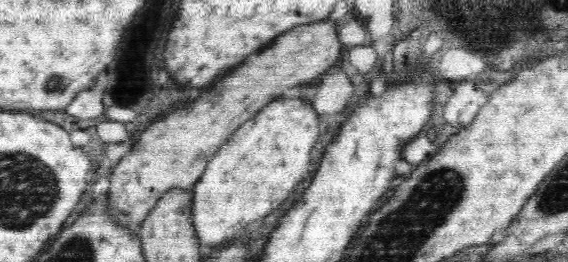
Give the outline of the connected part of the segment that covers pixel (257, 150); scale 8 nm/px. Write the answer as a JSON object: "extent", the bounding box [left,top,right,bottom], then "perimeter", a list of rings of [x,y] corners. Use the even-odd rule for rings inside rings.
{"extent":[192,100,320,246],"perimeter":[[[276,100],[262,108],[262,112],[248,120],[220,146],[192,192],[192,225],[196,228],[196,235],[202,246],[216,246],[236,238],[252,220],[264,218],[272,210],[280,208],[290,192],[304,180],[304,174],[310,170],[312,162],[310,152],[320,136],[318,114],[312,110],[312,104],[306,100]]]}

